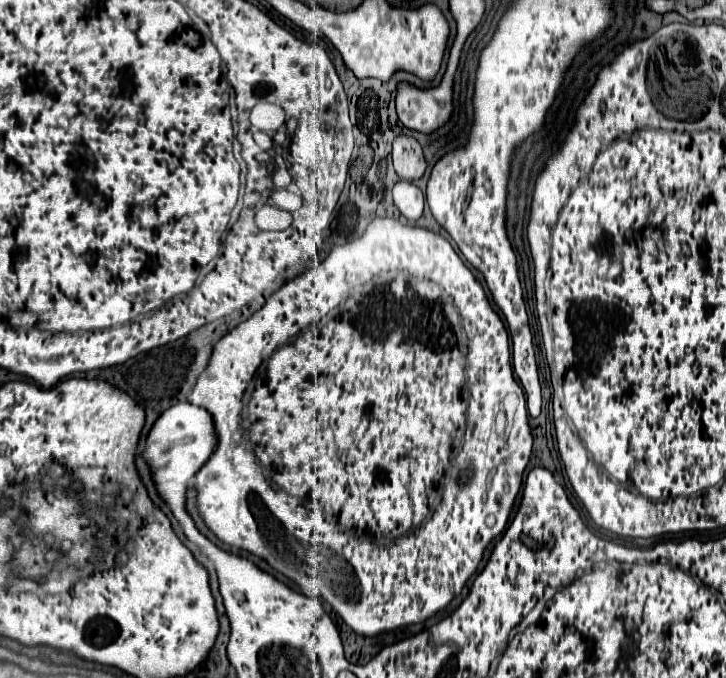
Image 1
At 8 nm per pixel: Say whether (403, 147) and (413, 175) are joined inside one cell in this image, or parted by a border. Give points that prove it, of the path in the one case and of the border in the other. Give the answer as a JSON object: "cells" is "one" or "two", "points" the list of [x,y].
{"cells":"one","points":[[404,158]]}

